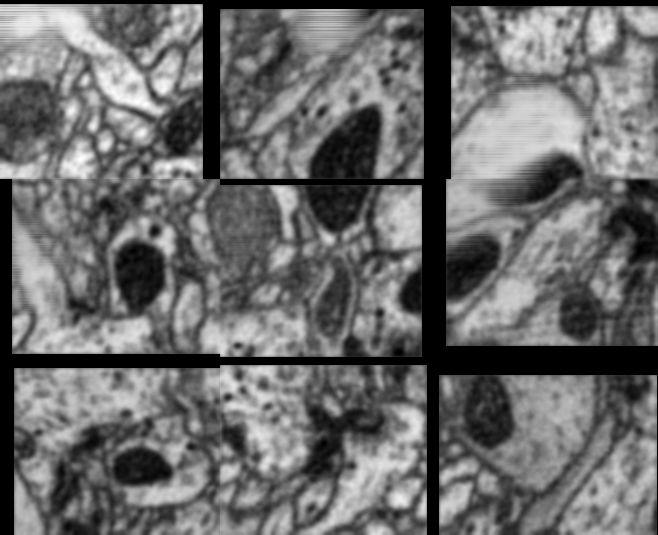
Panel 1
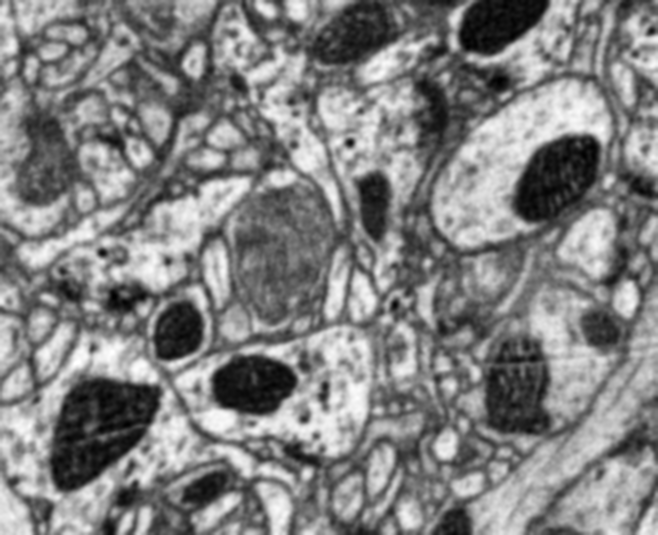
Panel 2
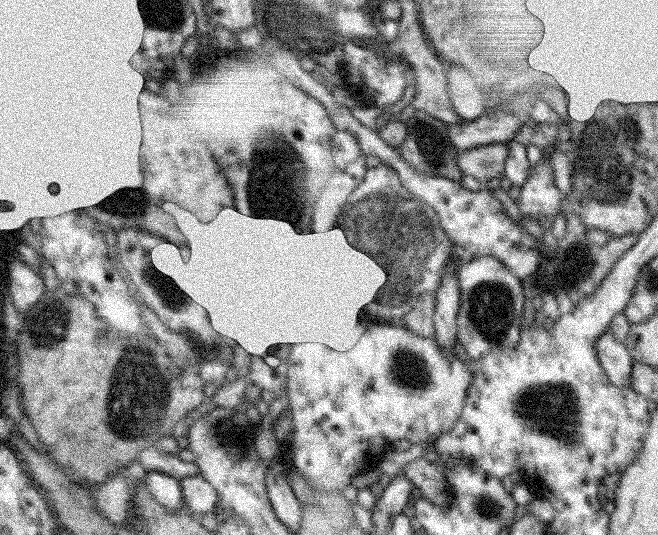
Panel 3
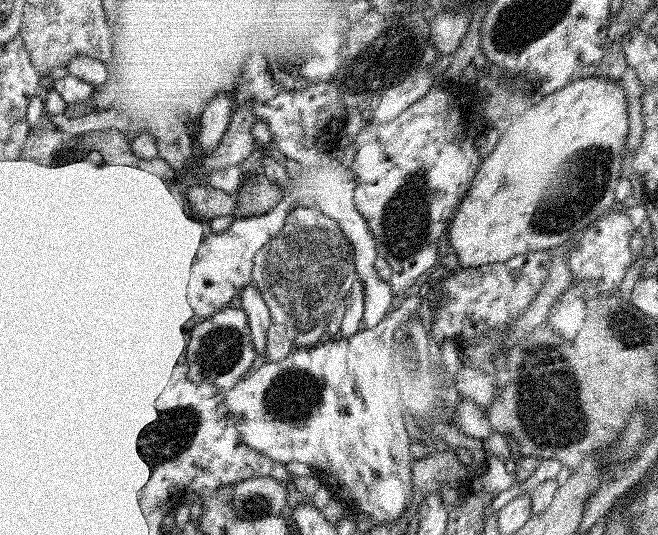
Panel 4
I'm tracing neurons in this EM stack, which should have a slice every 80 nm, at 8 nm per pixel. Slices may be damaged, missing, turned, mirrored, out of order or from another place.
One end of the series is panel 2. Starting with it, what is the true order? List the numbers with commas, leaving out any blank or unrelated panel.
2, 4, 3, 1

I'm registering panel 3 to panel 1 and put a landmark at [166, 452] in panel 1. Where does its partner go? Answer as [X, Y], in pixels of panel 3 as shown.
[461, 489]

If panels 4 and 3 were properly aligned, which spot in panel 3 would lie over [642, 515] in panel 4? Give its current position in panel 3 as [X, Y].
[64, 515]

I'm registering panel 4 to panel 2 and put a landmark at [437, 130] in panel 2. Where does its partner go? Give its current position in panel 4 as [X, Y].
[471, 145]

